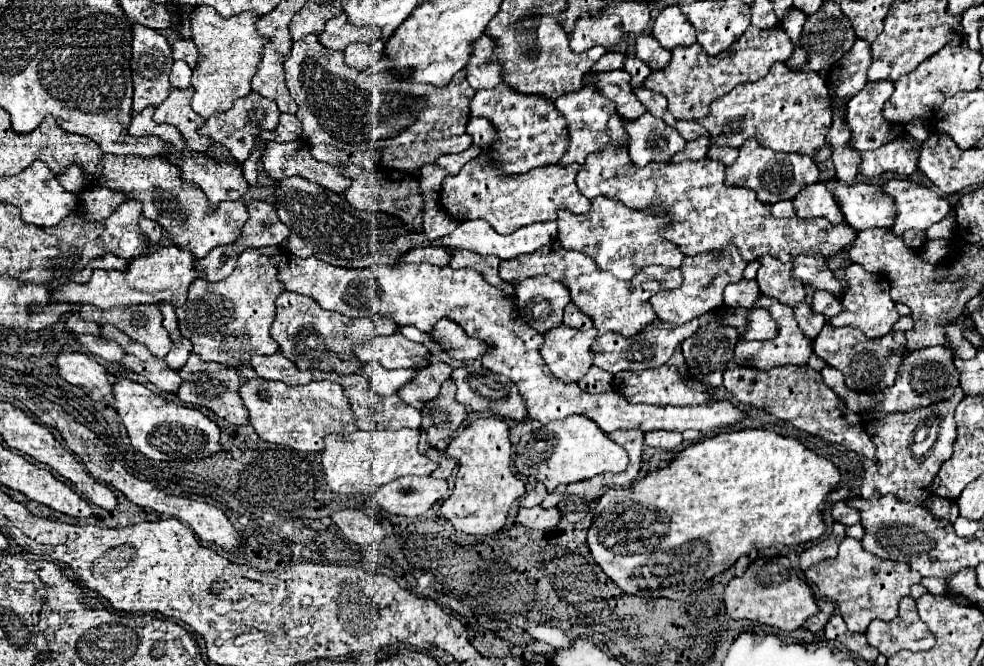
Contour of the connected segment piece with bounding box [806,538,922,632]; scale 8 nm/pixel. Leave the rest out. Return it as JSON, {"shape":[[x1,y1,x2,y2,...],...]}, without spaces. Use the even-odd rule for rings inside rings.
{"shape":[[844,538,840,542,838,556,810,566,806,570,806,578,808,582,816,584,816,588,824,596,838,602,840,614,852,632,864,632,874,618,880,620,896,618,898,602,910,594,910,586,916,584,918,578,922,576,912,572,910,566,906,566,904,562,882,560,874,554,864,552,858,540]]}

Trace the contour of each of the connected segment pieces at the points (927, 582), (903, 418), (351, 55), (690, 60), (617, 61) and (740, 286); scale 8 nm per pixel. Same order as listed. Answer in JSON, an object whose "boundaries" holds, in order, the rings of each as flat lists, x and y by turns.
{"boundaries":[[[922,578,920,582,930,594,946,594,946,580,940,578]],[[962,388,954,390,954,396,926,408,916,408,912,412,878,412,868,414,862,420,866,434,876,444,876,462,862,460,864,482,860,486,862,498,880,498,886,494,896,494,906,502,920,504,922,496,930,496,930,482,938,472,938,466,946,462,952,454,952,444,956,438,954,410,964,398]],[[366,42,348,44,344,50,344,56,346,56,346,64,352,68,358,68,358,70,372,68,380,58,380,54,372,46,368,46]],[[750,26,730,48,716,56,708,56,696,42,692,46,678,46,672,50,672,60,662,70,652,70,642,82,642,88,660,92,668,98,668,110,676,120,700,120,710,114,712,100,728,94,742,82,756,82,764,78,774,62,786,62,792,54,792,42,782,28,760,30]],[[606,52,594,66,592,72,606,72,606,70,618,70,624,66,626,52]],[[740,280,726,286,723,296,726,306,750,308,754,304,754,298,758,298,758,294,760,290,758,290,756,280]]]}

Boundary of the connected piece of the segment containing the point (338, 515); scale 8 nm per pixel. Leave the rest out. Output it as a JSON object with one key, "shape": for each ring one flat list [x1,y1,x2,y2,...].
{"shape":[[338,510,332,516,332,522,342,530,342,534,356,544,368,546,384,538,384,530,362,510]]}

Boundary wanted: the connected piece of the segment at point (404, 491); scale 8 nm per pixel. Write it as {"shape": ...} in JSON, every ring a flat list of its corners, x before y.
{"shape":[[402,476,394,482,388,482,378,488,376,502,390,514,398,516,420,516,424,514,434,502,444,500,448,496,448,484,446,480,432,478,432,476]]}

